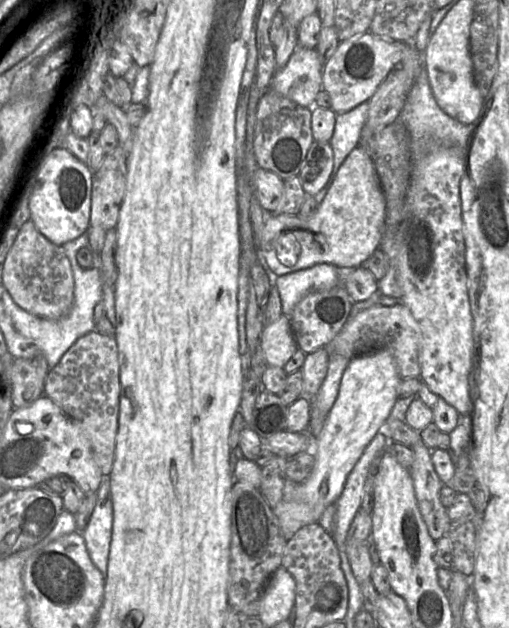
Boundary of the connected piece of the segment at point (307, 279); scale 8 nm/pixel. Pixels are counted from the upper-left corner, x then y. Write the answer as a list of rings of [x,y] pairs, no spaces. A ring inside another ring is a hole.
[[[329,263],[316,264],[310,268],[294,271],[288,274],[277,276],[267,270],[268,277],[271,279],[272,286],[275,286],[280,294],[282,304],[282,314],[290,317],[295,306],[307,294],[319,291],[330,290],[339,284],[338,268]]]

